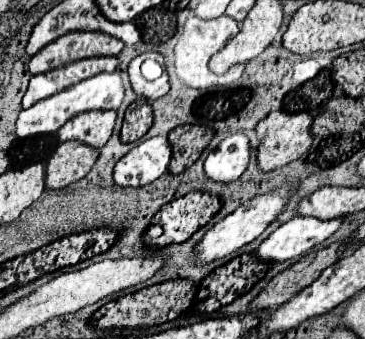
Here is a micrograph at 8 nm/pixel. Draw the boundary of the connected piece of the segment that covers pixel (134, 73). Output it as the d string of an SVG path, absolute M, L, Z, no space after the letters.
M149 53L139 55L139 57L135 57L135 59L131 61L131 65L129 65L129 79L131 79L133 91L135 91L139 97L145 97L145 99L153 101L153 99L163 97L163 95L169 91L169 81L167 81L167 71L163 71L163 75L161 75L159 79L155 79L155 81L147 81L147 79L141 75L139 67L141 67L141 63L143 63L147 57L149 57Z

